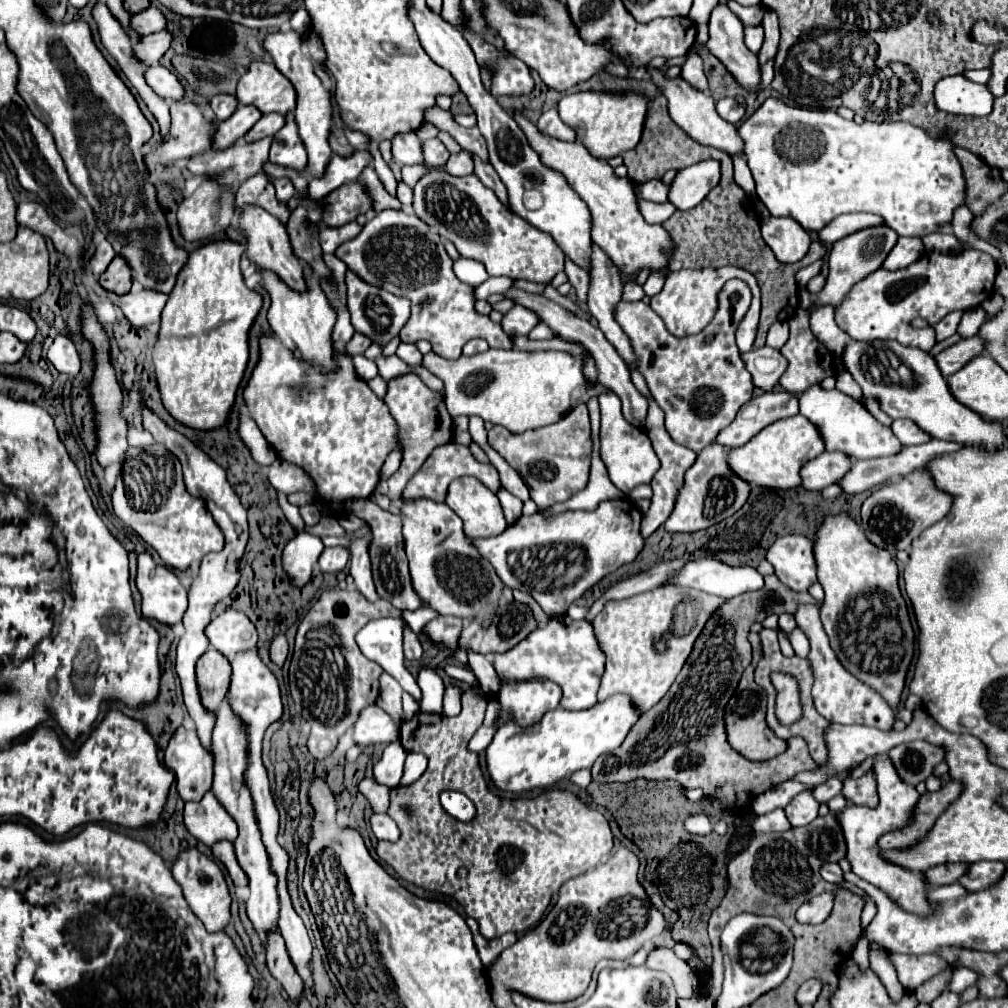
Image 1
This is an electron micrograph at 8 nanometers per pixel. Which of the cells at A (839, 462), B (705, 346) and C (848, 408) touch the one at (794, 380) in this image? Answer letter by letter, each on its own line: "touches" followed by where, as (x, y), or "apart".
A: apart
B: apart
C: touches (808, 387)

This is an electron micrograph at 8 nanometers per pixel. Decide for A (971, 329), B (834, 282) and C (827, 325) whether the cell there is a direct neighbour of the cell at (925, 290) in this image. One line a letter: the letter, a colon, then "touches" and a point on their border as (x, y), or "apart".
A: touches (972, 308)
B: touches (856, 283)
C: touches (838, 325)

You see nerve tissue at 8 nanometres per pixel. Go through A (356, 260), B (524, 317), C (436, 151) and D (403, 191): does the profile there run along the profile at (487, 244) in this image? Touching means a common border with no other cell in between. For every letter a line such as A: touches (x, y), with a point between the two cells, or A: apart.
A: touches (429, 226)
B: apart
C: touches (436, 166)
D: touches (412, 199)

